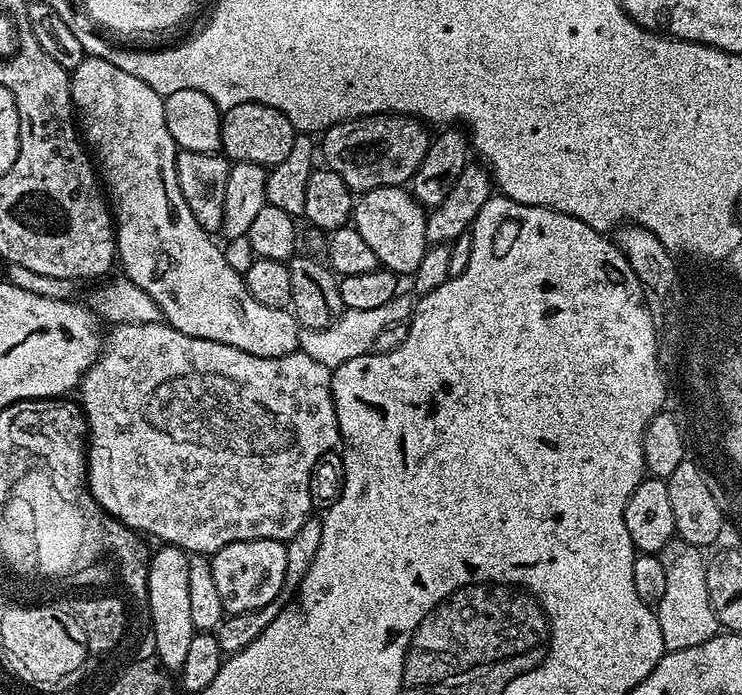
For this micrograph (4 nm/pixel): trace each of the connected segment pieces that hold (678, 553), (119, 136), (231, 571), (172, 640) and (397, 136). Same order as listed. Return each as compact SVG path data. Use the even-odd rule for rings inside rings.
M674 538L660 553L662 567L666 570L666 594L655 605L658 626L662 630L665 652L690 650L690 646L702 646L721 631L714 606L710 606L710 594L706 590L706 556L701 549L686 541Z
M85 55L84 61L78 67L71 69L70 79L72 82L72 107L78 117L79 131L86 141L87 147L94 153L94 160L98 165L98 175L107 195L110 197L111 207L114 209L116 255L119 267L124 267L122 268L123 275L132 280L134 286L142 286L142 290L146 290L146 294L150 294L150 298L154 298L154 302L158 302L161 317L169 326L178 329L182 334L190 334L194 338L202 338L203 340L222 342L226 346L234 346L238 350L242 350L246 354L254 354L258 358L282 358L286 354L297 351L300 347L301 326L296 321L296 317L288 308L262 306L262 302L258 302L254 298L254 294L250 294L250 290L246 290L243 275L227 264L223 247L219 243L216 245L212 241L215 239L210 233L202 226L198 226L194 214L190 214L190 206L186 206L186 198L182 198L182 186L178 186L178 170L176 169L178 149L170 130L166 126L164 97L159 96L154 90L150 90L150 86L146 86L146 82L142 82L142 78L134 78L134 74L126 74L126 70L118 70L118 66L114 66L97 56Z
M243 540L230 542L222 550L211 553L212 573L218 585L218 598L222 598L225 613L237 616L274 598L282 590L282 578L286 578L286 543L282 540Z
M160 546L151 553L148 562L148 598L152 615L157 659L165 669L178 670L186 662L190 642L197 629L190 618L190 566L189 553L175 546Z
M363 116L357 120L347 120L325 128L322 133L320 148L324 151L327 171L338 174L342 182L346 182L349 193L363 194L379 188L398 188L407 185L413 174L418 170L422 158L426 158L426 150L430 143L430 132L415 116Z

